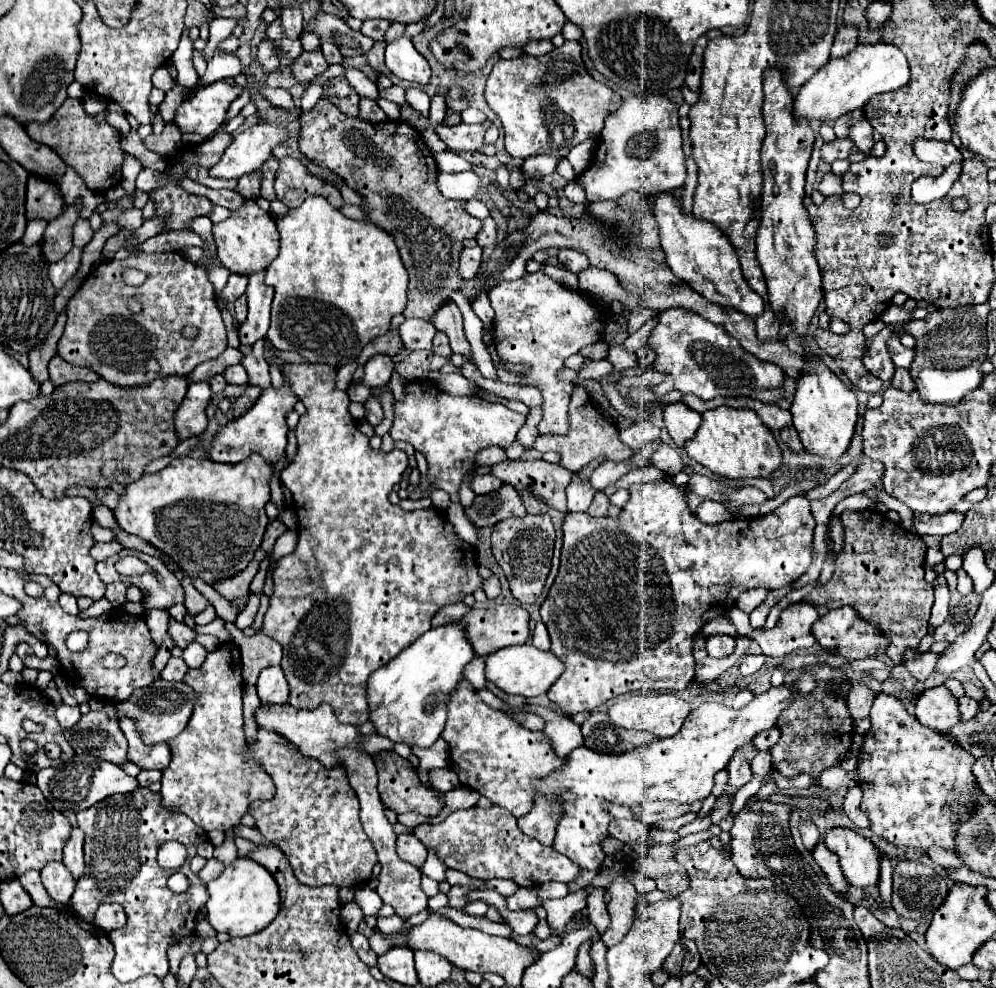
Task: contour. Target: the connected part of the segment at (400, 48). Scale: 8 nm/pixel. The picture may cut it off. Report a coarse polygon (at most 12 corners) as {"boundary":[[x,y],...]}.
{"boundary":[[406,36],[386,42],[400,80],[428,84],[430,66]]}

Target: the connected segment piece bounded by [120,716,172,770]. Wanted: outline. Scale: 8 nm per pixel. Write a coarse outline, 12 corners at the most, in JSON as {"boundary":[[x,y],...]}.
{"boundary":[[120,718],[132,762],[144,770],[164,770],[170,746],[144,744],[136,720]]}

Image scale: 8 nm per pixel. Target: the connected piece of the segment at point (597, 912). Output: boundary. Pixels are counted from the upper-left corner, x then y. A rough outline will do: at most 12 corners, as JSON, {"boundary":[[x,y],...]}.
{"boundary":[[586,886],[588,918],[602,934],[610,916],[606,912],[604,890]]}

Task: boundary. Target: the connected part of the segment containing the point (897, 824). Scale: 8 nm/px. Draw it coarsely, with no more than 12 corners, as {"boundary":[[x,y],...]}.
{"boundary":[[884,692],[862,812],[898,848],[956,850],[976,758]]}

